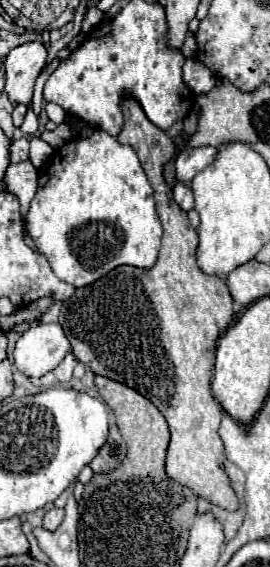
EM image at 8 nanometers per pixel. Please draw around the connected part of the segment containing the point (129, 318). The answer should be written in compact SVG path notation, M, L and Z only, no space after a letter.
M124 99L122 111L126 123L118 135L118 141L124 145L128 143L136 151L140 165L154 189L156 211L164 227L158 261L152 269L136 269L128 265L116 267L114 271L94 281L92 285L76 289L76 293L62 305L58 325L64 329L72 353L80 363L84 363L96 375L104 375L108 379L114 379L118 383L136 389L140 395L148 397L148 401L152 401L158 407L158 411L166 417L172 435L166 457L166 475L172 481L188 487L198 497L204 497L226 511L236 511L240 503L224 471L226 457L224 457L222 439L218 435L224 409L216 401L210 389L218 339L234 321L232 295L222 277L206 275L198 267L196 263L198 233L188 223L186 213L178 209L178 205L172 201L172 189L164 183L162 165L174 157L172 139L162 129L158 129L154 123L148 121L142 107L134 99Z

